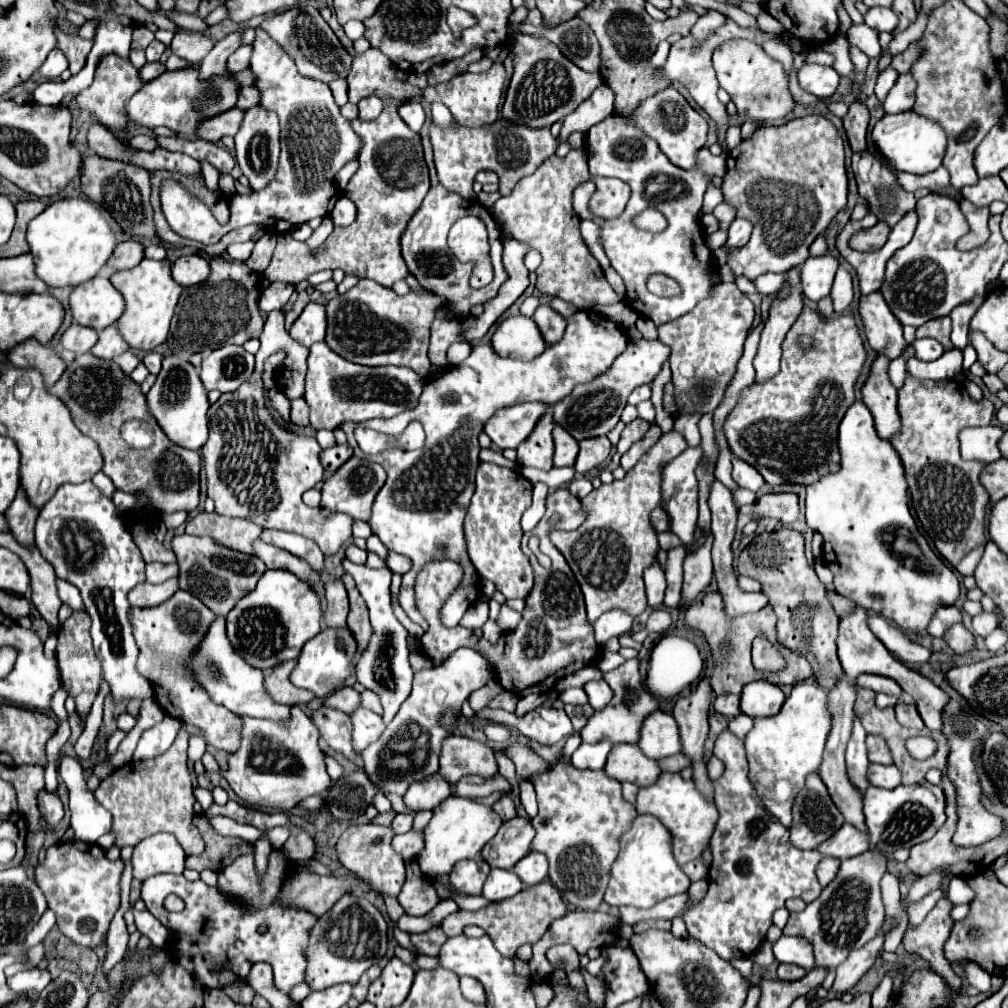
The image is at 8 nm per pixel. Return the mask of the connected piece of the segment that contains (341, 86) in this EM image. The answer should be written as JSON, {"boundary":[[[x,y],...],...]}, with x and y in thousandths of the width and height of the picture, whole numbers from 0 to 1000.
{"boundary":[[[329,79],[327,81],[327,89],[331,93],[331,99],[335,105],[341,105],[345,101],[345,95],[343,95],[343,79]]]}

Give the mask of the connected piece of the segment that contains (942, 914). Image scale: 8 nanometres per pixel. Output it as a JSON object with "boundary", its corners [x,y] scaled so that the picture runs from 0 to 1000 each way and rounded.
{"boundary":[[[938,871],[938,875],[935,875],[933,879],[935,891],[929,895],[929,899],[923,903],[923,907],[917,911],[913,919],[899,923],[895,935],[899,942],[907,944],[913,950],[919,950],[925,956],[925,960],[931,966],[935,966],[946,982],[950,982],[954,978],[954,972],[948,968],[948,964],[944,964],[944,958],[935,946],[935,938],[940,933],[944,917],[946,917],[942,909],[946,897],[940,893],[940,877],[942,873]]]}

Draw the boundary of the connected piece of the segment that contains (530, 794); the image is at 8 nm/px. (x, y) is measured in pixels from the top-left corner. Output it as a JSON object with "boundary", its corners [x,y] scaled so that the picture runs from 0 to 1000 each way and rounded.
{"boundary":[[[516,774],[516,796],[526,812],[534,808],[534,796],[532,796],[532,786],[526,774]]]}

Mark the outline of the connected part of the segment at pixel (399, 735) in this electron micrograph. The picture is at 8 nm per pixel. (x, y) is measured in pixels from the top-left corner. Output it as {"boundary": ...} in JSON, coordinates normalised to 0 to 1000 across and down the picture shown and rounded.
{"boundary":[[[454,643],[437,663],[417,665],[410,673],[409,688],[397,700],[391,714],[383,720],[377,734],[367,738],[359,746],[361,764],[365,766],[367,774],[381,786],[401,788],[411,774],[419,774],[435,764],[435,748],[437,738],[446,726],[435,720],[437,708],[452,700],[456,702],[458,696],[474,683],[478,683],[490,667],[484,663],[484,657],[474,649],[470,643]]]}

